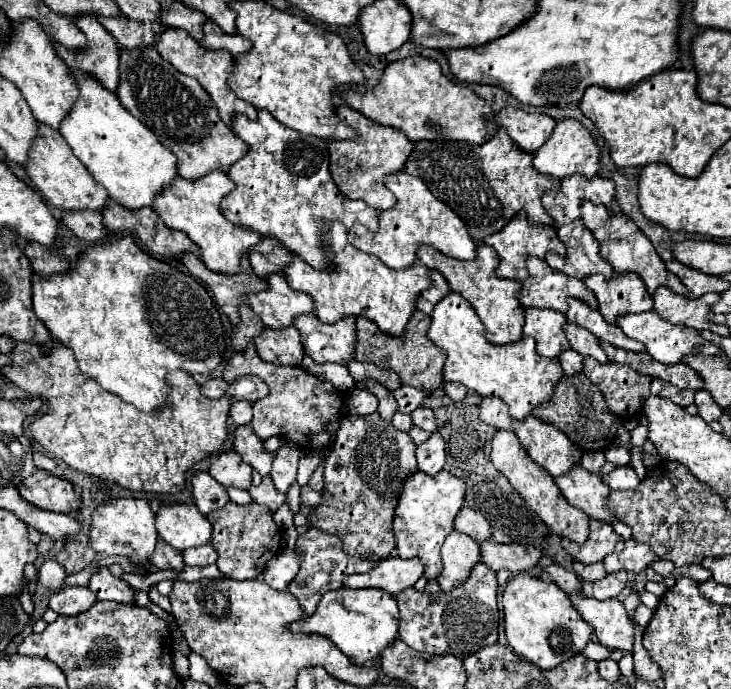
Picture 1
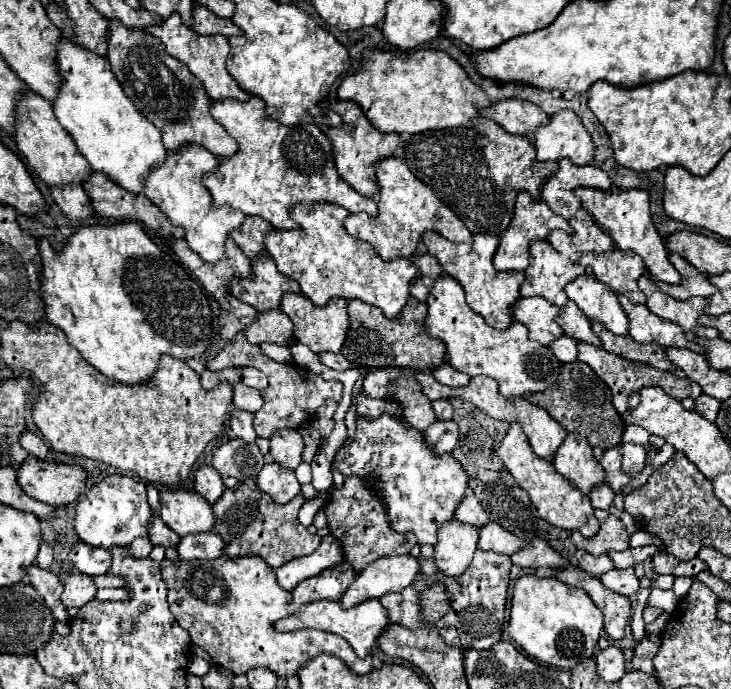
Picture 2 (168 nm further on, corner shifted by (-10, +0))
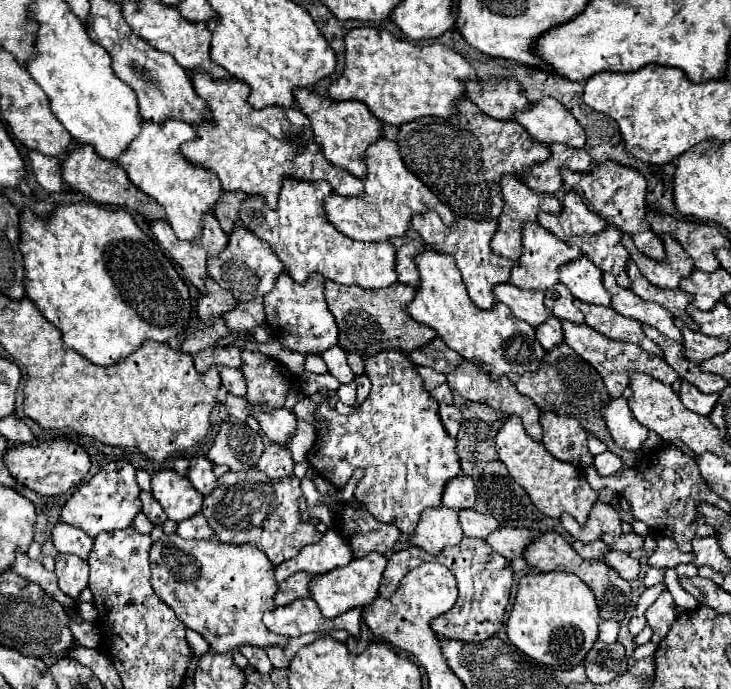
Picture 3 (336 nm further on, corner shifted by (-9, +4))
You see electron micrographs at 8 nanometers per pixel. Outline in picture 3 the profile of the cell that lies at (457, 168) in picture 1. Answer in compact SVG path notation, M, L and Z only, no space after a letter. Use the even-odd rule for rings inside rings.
M461 98L451 118L425 116L399 128L399 152L405 166L445 204L457 218L497 220L503 210L499 188L503 174L523 178L533 164L549 158L549 146L529 138L515 120L493 120L471 100Z

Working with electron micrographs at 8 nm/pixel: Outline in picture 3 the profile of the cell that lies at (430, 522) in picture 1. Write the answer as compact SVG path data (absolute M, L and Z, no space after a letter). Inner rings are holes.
M383 350L377 356L365 358L365 374L373 384L371 394L355 408L353 414L341 416L327 404L327 400L317 406L317 416L327 420L327 430L315 440L309 452L309 464L335 488L343 488L355 468L363 468L365 476L355 488L355 498L361 500L379 522L395 524L401 532L413 534L421 512L425 508L439 508L443 486L447 486L447 480L453 480L453 476L461 474L461 466L455 454L457 440L447 436L437 414L439 404L425 392L421 376L415 372L413 362L403 352Z

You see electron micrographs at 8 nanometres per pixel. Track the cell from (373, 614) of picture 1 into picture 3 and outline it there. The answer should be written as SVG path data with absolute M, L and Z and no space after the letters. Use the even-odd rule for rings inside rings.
M311 598L295 600L287 606L279 606L273 612L263 616L263 624L281 636L301 636L305 632L329 632L329 630L347 630L353 638L359 636L363 610L355 608L337 618L325 618L319 612L319 606Z

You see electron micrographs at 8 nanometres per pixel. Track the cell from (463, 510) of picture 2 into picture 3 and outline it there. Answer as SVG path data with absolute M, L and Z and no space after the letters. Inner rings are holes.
M457 476L447 482L443 492L443 506L453 510L475 508L475 484L469 476Z

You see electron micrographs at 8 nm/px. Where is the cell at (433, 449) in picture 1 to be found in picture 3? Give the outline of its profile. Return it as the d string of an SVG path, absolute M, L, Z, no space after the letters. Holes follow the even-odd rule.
M441 404L441 406L439 406L439 418L441 418L447 434L455 438L457 432L459 432L459 426L461 426L461 412L459 412L455 406Z

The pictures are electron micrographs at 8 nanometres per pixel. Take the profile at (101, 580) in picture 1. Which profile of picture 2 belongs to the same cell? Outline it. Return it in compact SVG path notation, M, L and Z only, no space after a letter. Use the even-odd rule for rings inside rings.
M76 542L68 554L68 560L72 562L72 566L88 576L98 576L98 574L106 574L108 572L108 564L110 564L110 552L104 548L94 548L88 546L84 542Z

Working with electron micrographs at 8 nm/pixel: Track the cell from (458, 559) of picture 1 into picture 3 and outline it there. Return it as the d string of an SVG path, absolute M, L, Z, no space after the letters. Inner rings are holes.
M427 508L419 520L411 544L423 548L425 552L439 554L443 548L459 544L463 540L463 528L459 524L459 514L451 508Z

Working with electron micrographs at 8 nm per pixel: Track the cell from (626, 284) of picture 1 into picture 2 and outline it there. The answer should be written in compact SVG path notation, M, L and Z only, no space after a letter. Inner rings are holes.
M618 248L610 252L586 252L580 256L582 264L592 270L592 274L608 284L612 292L628 296L634 304L644 304L644 294L638 290L636 280L644 274L644 262L634 252L622 252Z

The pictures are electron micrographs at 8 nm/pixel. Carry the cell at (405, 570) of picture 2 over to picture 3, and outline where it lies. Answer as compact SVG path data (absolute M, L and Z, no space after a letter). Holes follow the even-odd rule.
M371 552L365 558L351 560L343 568L335 568L331 572L317 576L317 580L311 582L311 598L319 604L323 616L327 616L327 618L335 618L357 606L363 608L379 596L379 586L381 586L385 568L387 568L387 558L379 552Z

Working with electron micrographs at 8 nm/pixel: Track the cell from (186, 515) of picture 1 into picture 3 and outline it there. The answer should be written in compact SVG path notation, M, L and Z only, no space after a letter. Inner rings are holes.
M175 470L155 472L151 476L151 494L163 506L167 518L177 524L201 512L203 494Z

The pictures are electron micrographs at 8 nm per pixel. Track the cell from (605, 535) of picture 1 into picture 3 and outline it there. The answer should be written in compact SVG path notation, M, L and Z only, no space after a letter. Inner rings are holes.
M603 502L593 504L589 520L583 526L577 524L577 520L573 516L569 516L569 514L563 514L559 520L561 520L563 528L575 540L581 540L585 544L589 544L593 540L599 540L603 534L609 534L613 538L621 536L621 518L619 518L619 514L615 512L613 506L603 504Z

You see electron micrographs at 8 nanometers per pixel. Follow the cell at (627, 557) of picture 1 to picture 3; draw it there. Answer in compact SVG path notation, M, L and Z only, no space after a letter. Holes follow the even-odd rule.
M623 534L621 538L611 540L609 548L611 550L621 550L621 552L639 550L639 548L643 548L643 536L639 536L639 534Z

